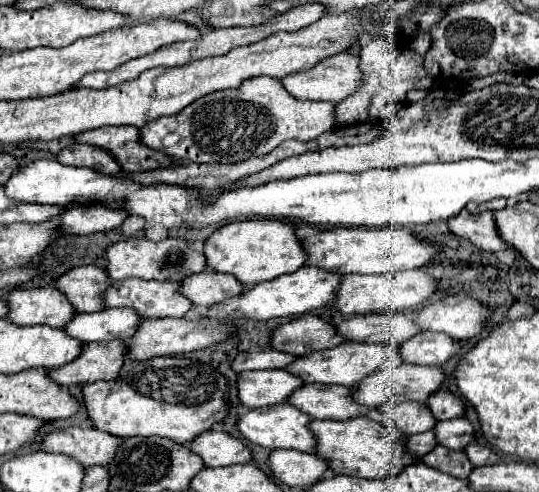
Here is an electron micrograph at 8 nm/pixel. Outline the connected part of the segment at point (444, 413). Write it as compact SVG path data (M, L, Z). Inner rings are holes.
M447 390L433 392L427 398L427 406L431 408L431 412L437 420L451 420L451 418L457 418L457 416L463 416L463 412L465 412L463 402Z

